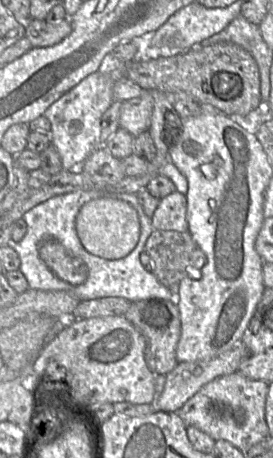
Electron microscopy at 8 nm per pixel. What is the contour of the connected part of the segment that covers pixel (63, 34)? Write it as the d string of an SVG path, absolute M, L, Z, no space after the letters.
M66 18L59 24L49 24L45 20L30 20L25 24L25 37L33 48L54 46L63 41L71 32L71 18Z

